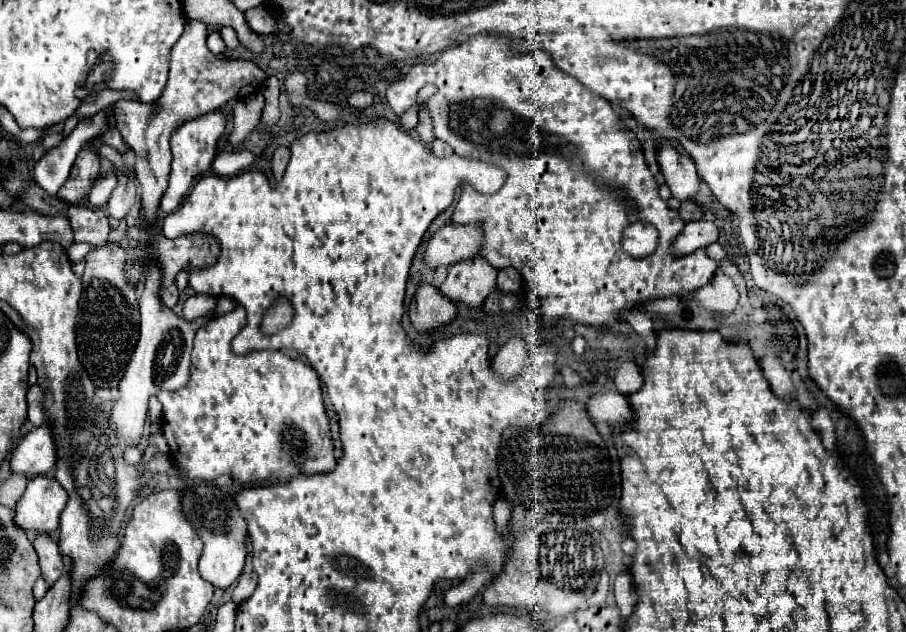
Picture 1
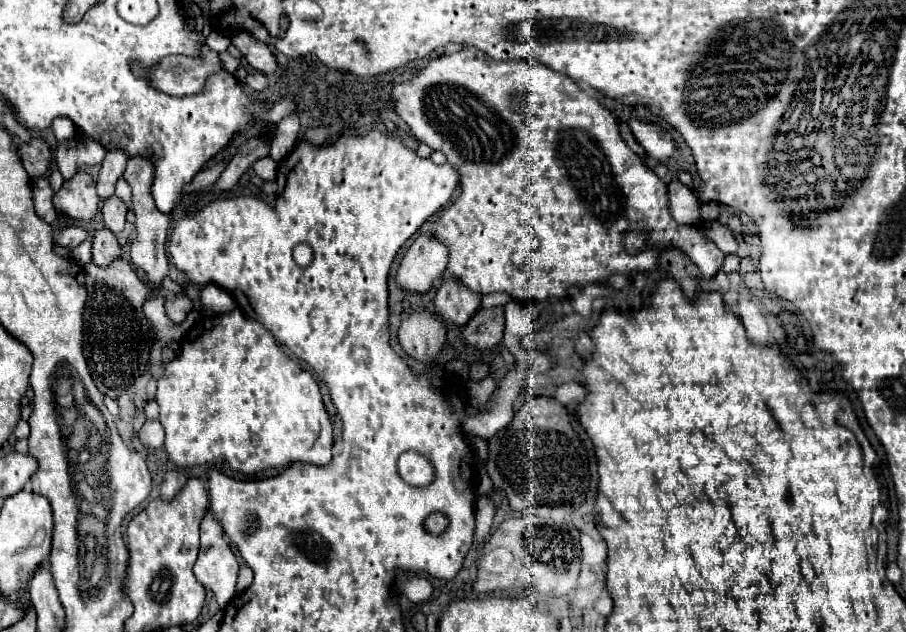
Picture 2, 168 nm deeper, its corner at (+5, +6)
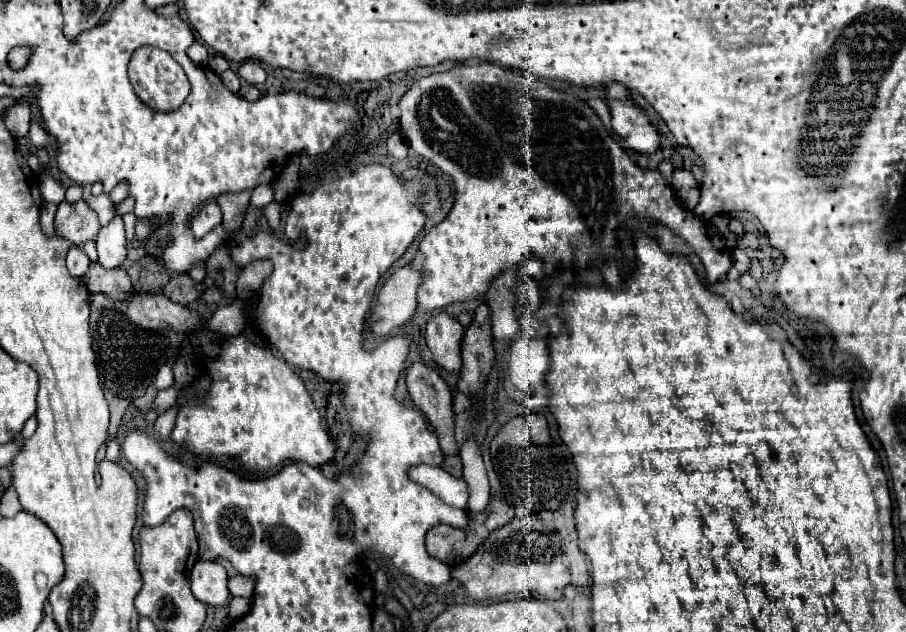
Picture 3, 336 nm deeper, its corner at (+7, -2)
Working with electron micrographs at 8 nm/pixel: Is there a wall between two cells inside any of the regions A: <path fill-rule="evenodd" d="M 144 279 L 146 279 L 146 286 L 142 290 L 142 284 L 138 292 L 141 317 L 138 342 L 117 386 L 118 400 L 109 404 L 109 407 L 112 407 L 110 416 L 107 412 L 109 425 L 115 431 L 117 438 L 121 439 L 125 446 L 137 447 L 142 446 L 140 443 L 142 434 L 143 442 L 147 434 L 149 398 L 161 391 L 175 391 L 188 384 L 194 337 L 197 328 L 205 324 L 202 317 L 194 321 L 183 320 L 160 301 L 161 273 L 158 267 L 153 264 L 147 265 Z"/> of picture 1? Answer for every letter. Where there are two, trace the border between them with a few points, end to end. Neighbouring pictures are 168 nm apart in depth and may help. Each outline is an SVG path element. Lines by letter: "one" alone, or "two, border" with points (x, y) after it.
A: one

